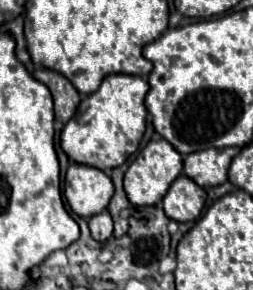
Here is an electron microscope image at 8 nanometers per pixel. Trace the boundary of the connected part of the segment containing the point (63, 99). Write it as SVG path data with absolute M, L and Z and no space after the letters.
M36 69L32 77L50 89L52 99L54 99L54 117L60 123L66 123L74 115L80 103L80 93L72 87L72 83L68 83L68 79L64 79L64 75L56 71Z

